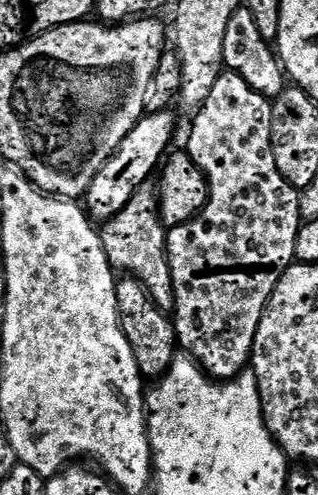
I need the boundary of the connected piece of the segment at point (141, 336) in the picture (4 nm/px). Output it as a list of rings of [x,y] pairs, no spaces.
[[[121,278],[116,284],[116,296],[120,328],[122,333],[126,333],[126,341],[130,341],[130,349],[134,349],[134,361],[138,361],[140,374],[148,381],[159,380],[178,358],[175,322],[170,318],[169,312],[164,311],[152,300],[150,293],[137,279]]]

